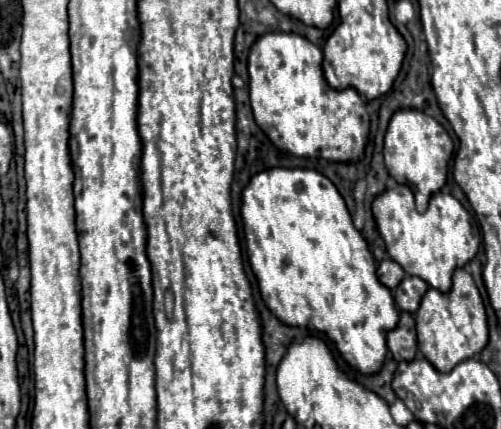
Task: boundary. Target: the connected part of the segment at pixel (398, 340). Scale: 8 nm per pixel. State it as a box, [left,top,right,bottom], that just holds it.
[387,312,417,362]

